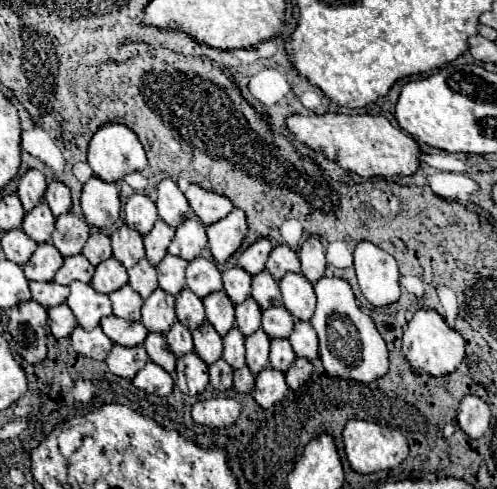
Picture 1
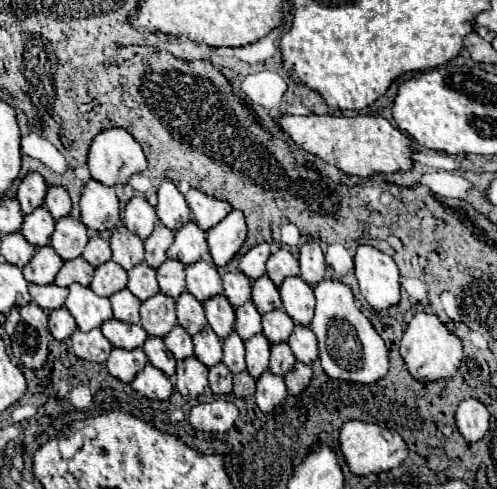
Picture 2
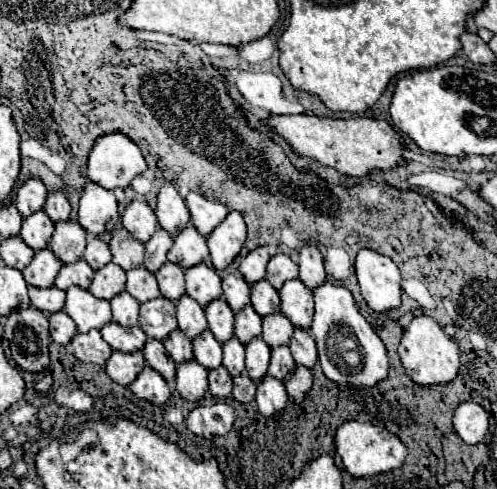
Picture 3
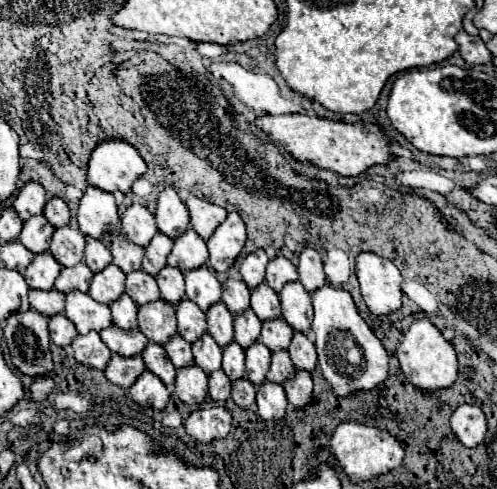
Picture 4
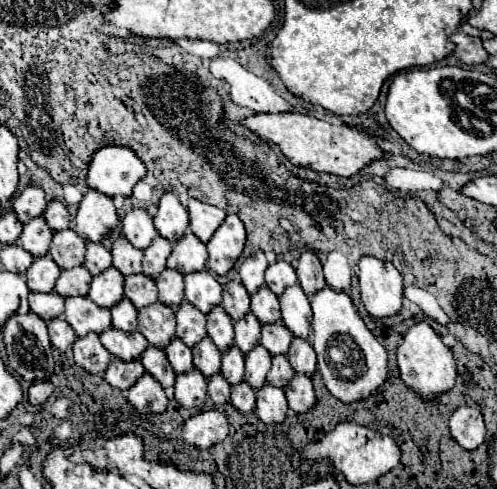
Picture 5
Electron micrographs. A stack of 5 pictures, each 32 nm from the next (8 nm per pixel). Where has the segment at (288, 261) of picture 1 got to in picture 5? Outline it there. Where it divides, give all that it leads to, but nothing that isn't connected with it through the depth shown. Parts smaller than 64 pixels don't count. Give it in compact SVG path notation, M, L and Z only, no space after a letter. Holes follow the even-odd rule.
M276 260L272 266L268 266L268 270L266 270L266 286L276 296L280 296L284 292L284 288L288 288L292 284L298 284L298 276L296 276L296 270L288 262Z

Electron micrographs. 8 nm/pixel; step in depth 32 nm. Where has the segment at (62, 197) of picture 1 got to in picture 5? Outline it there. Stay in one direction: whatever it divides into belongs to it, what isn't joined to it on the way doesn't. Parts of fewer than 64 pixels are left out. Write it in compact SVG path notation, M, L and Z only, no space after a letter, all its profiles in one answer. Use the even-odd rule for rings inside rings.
M48 202L46 206L46 212L44 212L44 220L48 224L48 228L52 232L60 232L64 228L70 228L70 214L66 210L66 206L62 202Z

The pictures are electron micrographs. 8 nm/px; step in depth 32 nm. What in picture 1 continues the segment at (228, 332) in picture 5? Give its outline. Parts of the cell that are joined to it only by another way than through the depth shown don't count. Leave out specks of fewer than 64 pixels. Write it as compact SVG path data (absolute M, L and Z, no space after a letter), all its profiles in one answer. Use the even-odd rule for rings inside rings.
M214 292L204 298L206 320L214 326L220 336L226 336L234 326L234 304L224 292Z

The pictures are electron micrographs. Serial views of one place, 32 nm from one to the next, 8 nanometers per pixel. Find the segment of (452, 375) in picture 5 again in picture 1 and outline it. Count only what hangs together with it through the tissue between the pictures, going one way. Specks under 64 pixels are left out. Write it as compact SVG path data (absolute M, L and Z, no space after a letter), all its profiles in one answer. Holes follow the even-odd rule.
M418 310L408 328L404 330L402 338L402 354L406 356L414 374L428 374L428 376L446 376L456 372L464 358L464 338L446 324L446 320L434 310Z

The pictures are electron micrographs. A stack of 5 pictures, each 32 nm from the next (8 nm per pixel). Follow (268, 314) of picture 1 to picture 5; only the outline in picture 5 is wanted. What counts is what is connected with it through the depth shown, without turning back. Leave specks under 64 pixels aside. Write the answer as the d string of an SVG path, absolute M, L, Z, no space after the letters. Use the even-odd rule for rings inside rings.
M270 324L262 328L260 344L268 350L270 356L288 354L290 342L292 342L292 334L288 332L288 328L284 328L284 324Z

